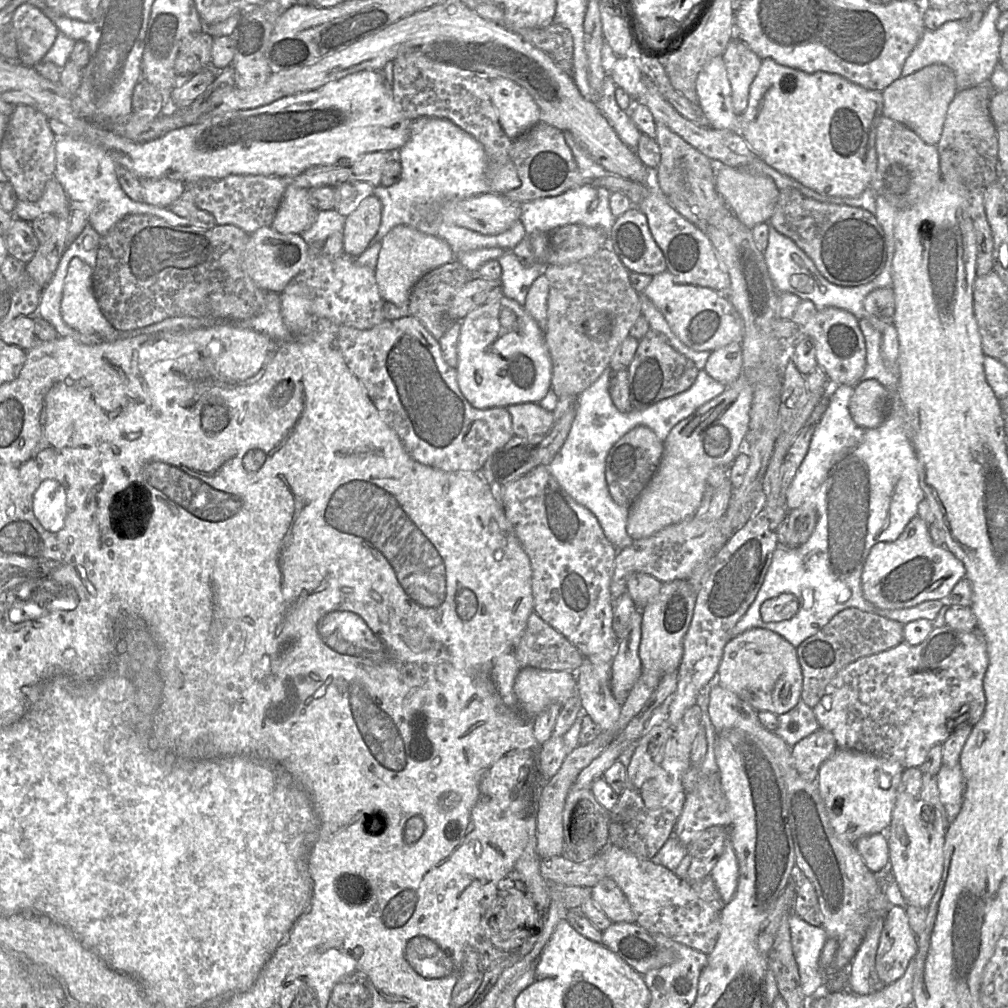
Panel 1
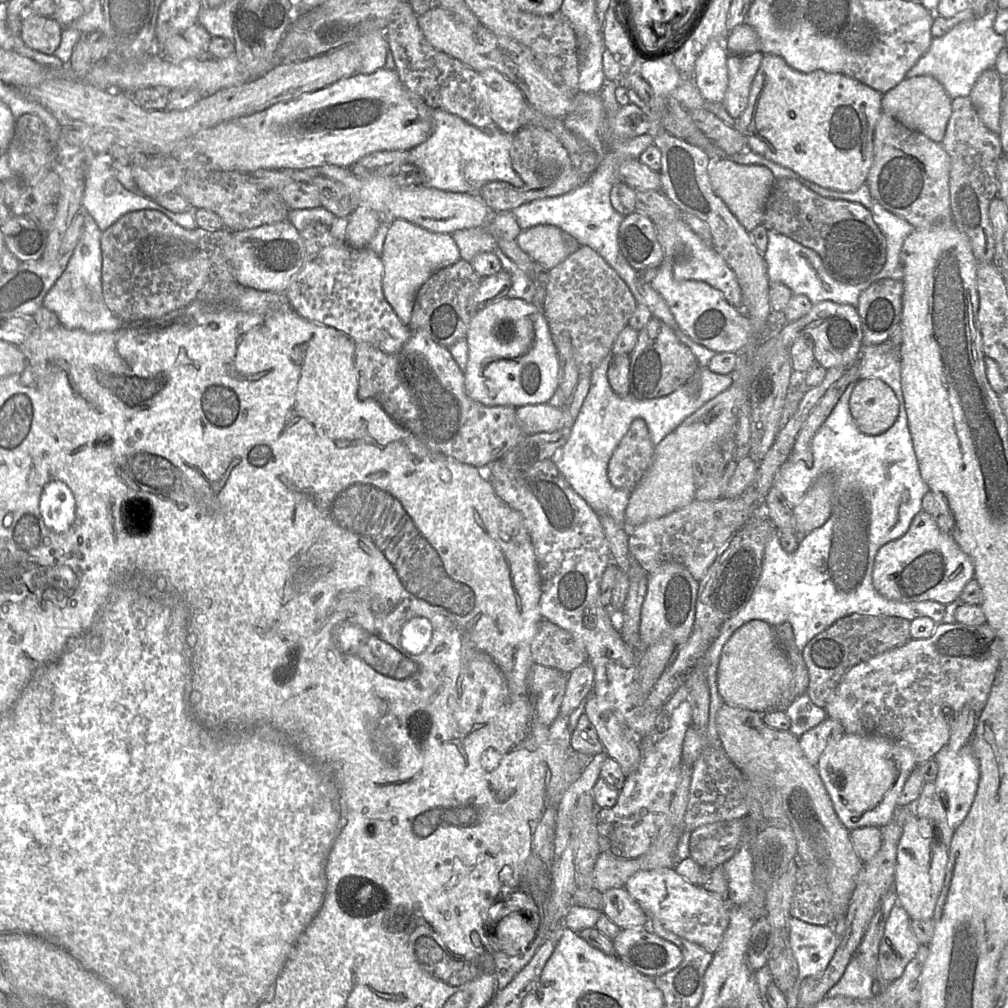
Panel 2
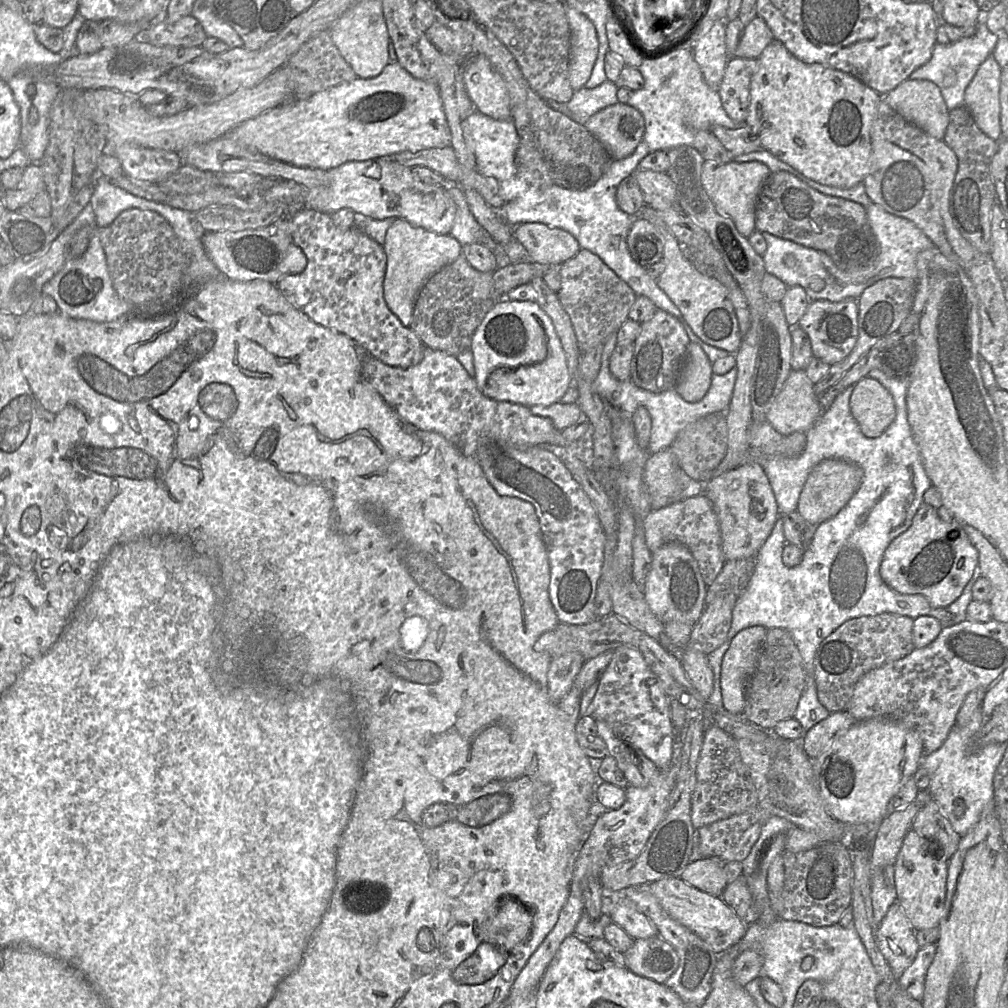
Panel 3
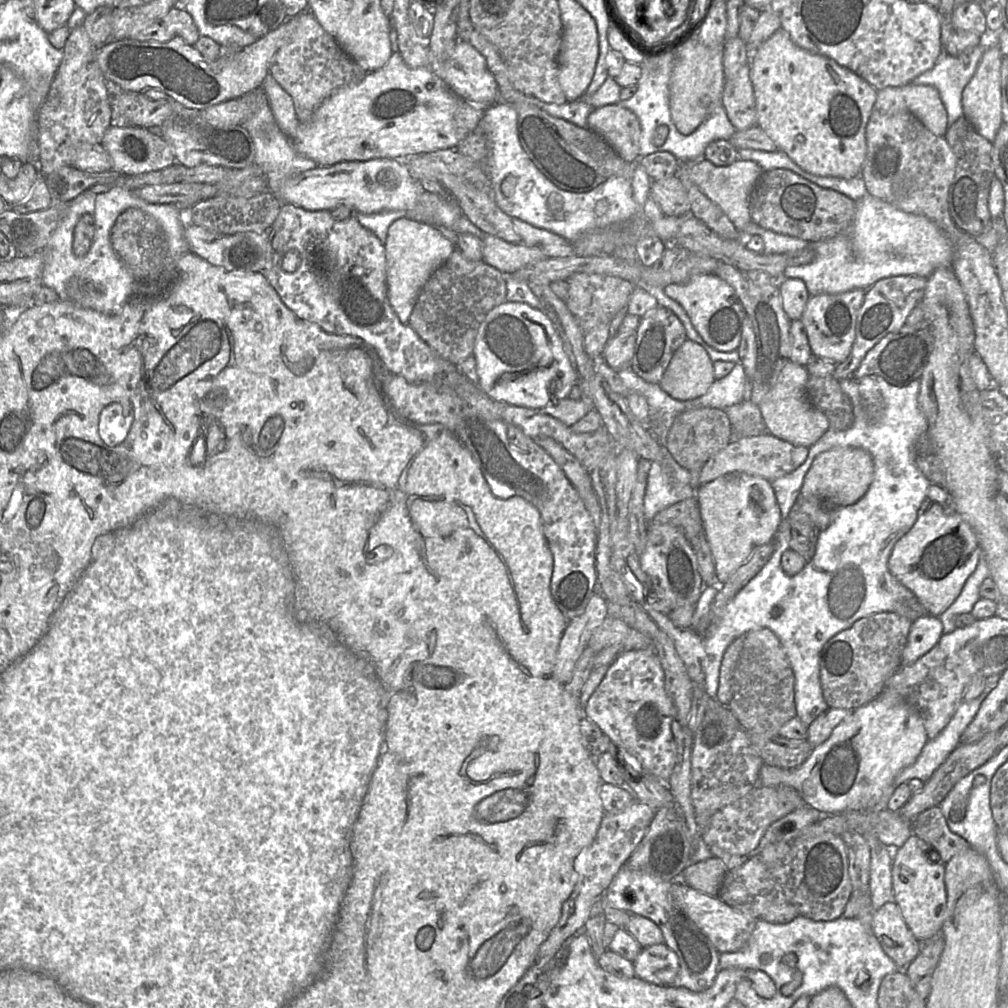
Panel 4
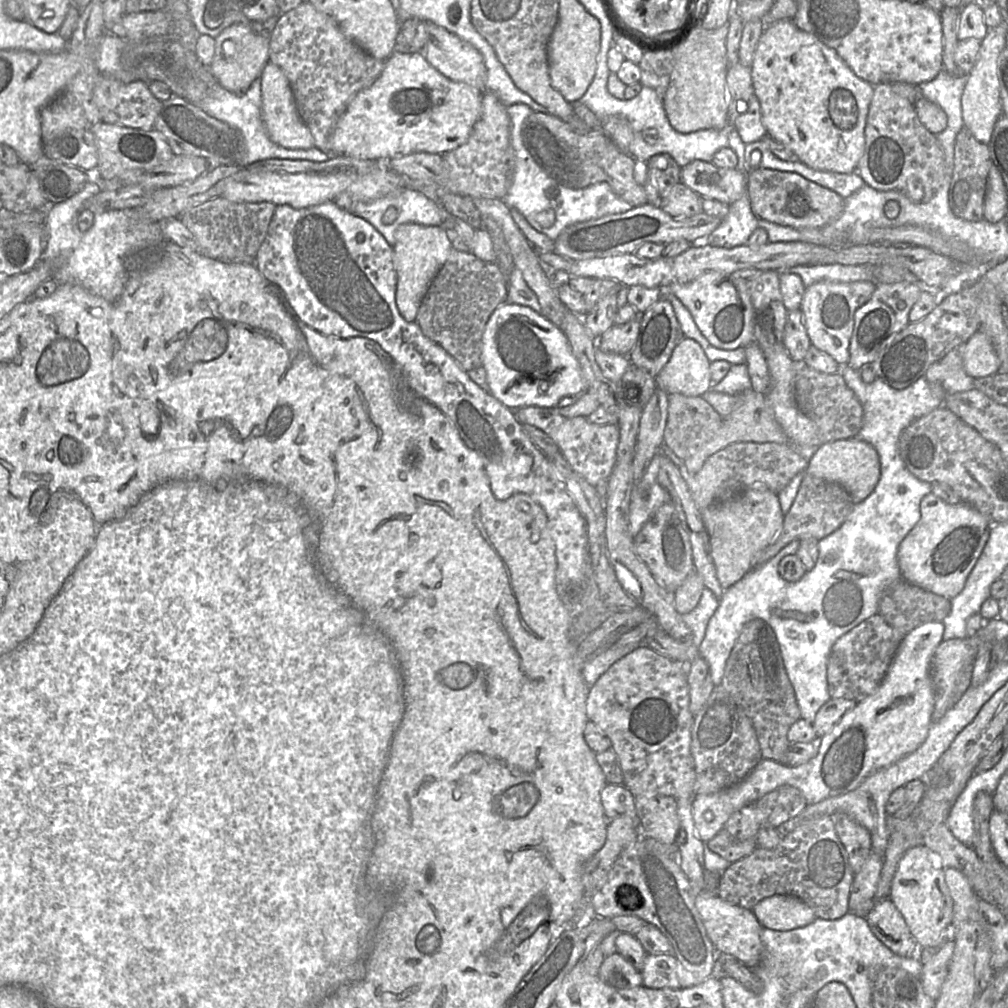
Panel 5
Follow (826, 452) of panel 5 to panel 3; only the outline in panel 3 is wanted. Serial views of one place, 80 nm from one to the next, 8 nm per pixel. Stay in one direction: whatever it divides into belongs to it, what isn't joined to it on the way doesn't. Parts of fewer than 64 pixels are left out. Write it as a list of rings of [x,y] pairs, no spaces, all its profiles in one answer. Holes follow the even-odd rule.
[[[836,458],[825,459],[810,472],[796,511],[809,523],[819,525],[837,514],[848,503],[860,487],[862,478],[863,471],[859,466]]]

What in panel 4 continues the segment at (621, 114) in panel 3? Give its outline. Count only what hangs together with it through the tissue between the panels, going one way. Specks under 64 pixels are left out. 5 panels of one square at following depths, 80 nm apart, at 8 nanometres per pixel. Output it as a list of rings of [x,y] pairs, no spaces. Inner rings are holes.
[[[618,104],[595,108],[588,117],[587,128],[599,134],[626,162],[639,156],[640,122],[629,109]]]

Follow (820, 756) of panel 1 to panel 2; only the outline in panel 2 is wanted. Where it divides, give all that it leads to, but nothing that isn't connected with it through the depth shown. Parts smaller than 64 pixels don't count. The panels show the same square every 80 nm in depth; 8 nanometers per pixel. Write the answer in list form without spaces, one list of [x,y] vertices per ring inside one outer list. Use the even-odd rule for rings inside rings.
[[[827,718],[799,737],[799,745],[809,763],[816,766],[827,746],[844,734],[844,728],[838,720]]]

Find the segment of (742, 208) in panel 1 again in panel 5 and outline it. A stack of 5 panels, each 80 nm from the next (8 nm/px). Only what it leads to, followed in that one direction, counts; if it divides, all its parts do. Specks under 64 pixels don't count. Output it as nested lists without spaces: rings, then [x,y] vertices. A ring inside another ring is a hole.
[[[694,160],[680,170],[680,181],[702,198],[727,205],[747,192],[747,173],[737,168],[718,168],[711,162]]]

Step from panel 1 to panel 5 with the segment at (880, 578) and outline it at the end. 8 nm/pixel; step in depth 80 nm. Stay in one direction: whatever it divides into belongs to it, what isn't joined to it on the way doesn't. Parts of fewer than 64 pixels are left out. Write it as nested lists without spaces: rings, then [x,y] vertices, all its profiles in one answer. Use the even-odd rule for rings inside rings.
[[[933,493],[922,498],[920,513],[920,520],[898,546],[901,576],[907,582],[951,600],[963,590],[989,539],[992,523],[971,505],[963,502],[951,505]]]

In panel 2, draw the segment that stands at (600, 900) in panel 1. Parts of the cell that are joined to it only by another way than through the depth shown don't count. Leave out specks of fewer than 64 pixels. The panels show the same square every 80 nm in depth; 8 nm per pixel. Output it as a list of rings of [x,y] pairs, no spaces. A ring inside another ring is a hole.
[[[624,887],[611,888],[602,894],[602,912],[621,929],[649,926],[648,915]]]

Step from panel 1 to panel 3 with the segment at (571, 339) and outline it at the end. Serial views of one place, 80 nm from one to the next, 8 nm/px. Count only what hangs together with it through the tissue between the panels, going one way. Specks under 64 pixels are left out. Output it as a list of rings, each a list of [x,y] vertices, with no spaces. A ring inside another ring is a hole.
[[[581,249],[559,267],[561,287],[557,296],[571,319],[579,350],[584,353],[604,344],[613,332],[618,332],[628,319],[637,295],[603,260],[588,250]]]

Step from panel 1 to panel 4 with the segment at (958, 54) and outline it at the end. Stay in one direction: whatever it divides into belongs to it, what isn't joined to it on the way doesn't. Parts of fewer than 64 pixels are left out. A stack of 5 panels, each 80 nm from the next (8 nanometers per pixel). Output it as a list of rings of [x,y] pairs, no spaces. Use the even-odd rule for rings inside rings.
[[[987,30],[983,35],[980,35],[980,41],[977,46],[958,56],[952,56],[943,51],[930,70],[920,74],[912,81],[915,85],[930,85],[938,90],[948,114],[948,127],[964,115],[962,92],[973,77],[984,52],[993,45],[998,45],[998,34]]]

